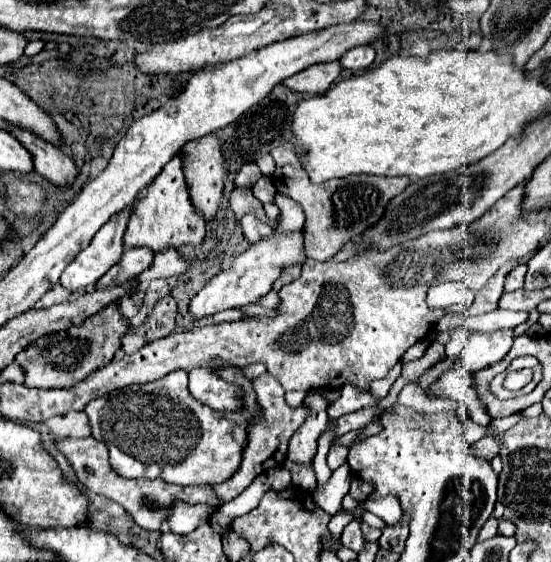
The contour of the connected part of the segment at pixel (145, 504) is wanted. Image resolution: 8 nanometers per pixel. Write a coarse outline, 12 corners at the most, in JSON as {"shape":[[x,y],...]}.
{"shape":[[59,439],[77,479],[159,531],[175,501],[215,503],[211,485],[125,479],[93,439]]}

